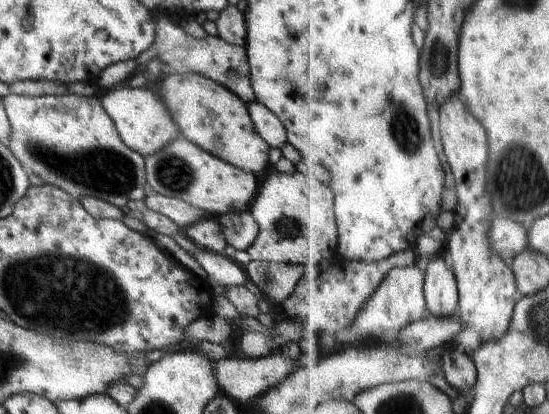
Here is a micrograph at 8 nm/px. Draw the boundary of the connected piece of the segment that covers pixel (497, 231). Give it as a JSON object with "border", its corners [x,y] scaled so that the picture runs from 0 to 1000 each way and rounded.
{"border":[[[909,527],[893,546],[900,604],[934,643],[938,626],[965,599],[964,560],[933,527]]]}

